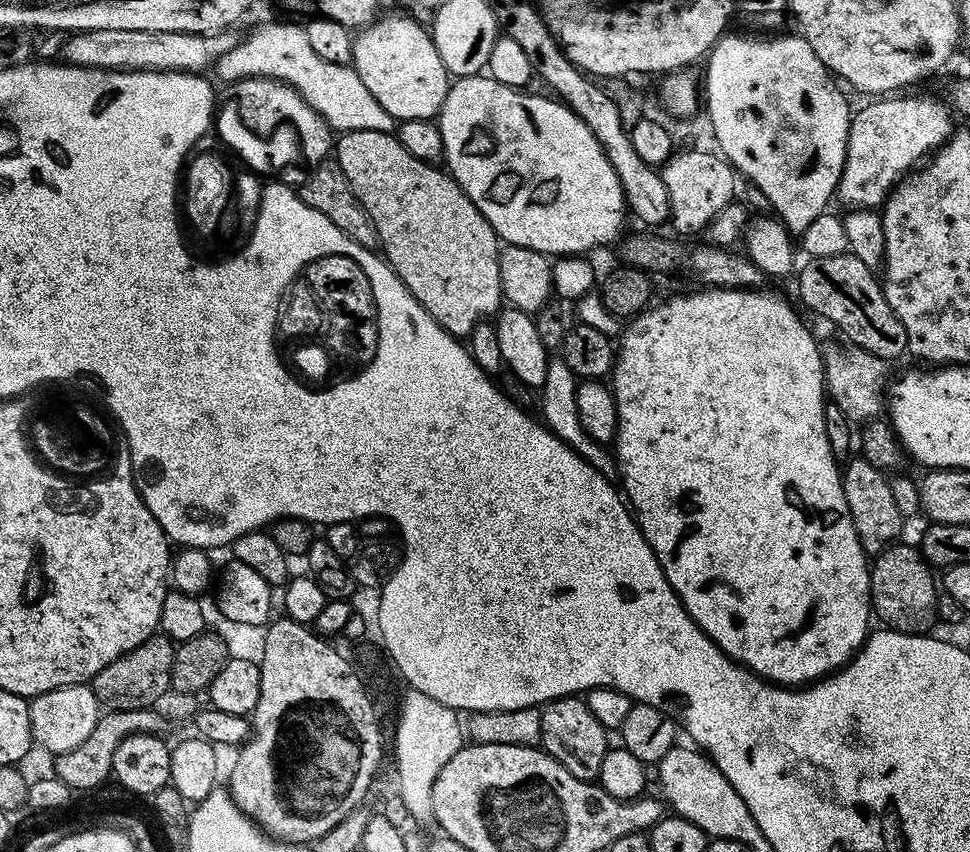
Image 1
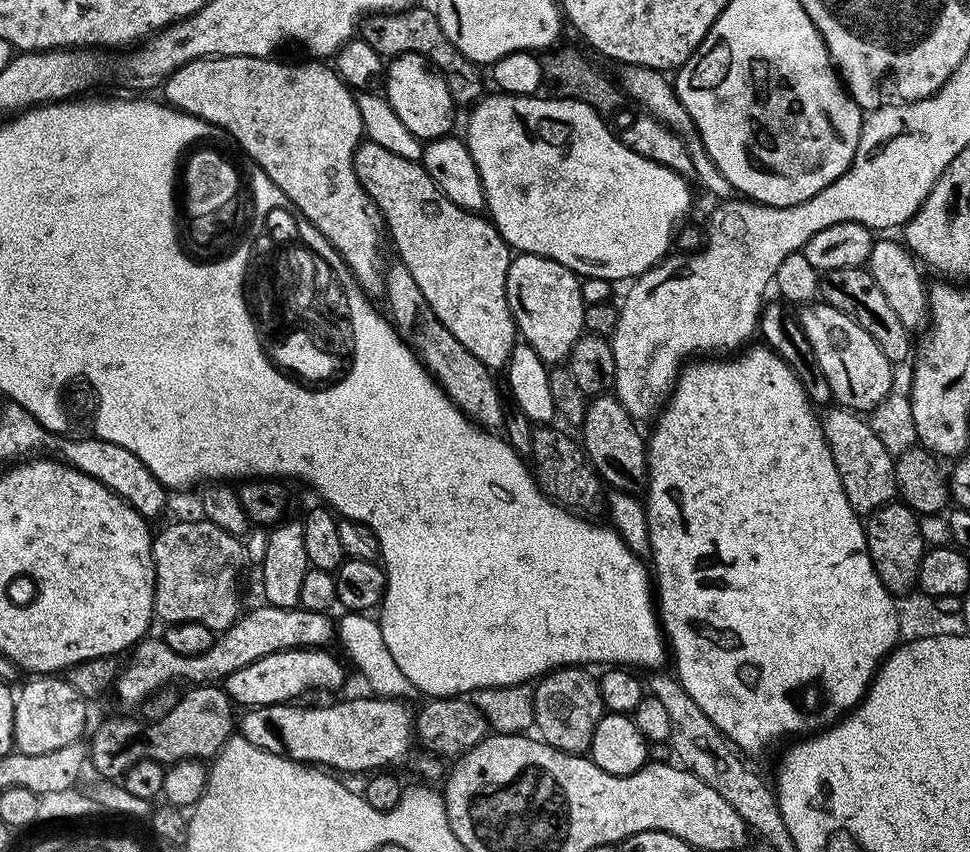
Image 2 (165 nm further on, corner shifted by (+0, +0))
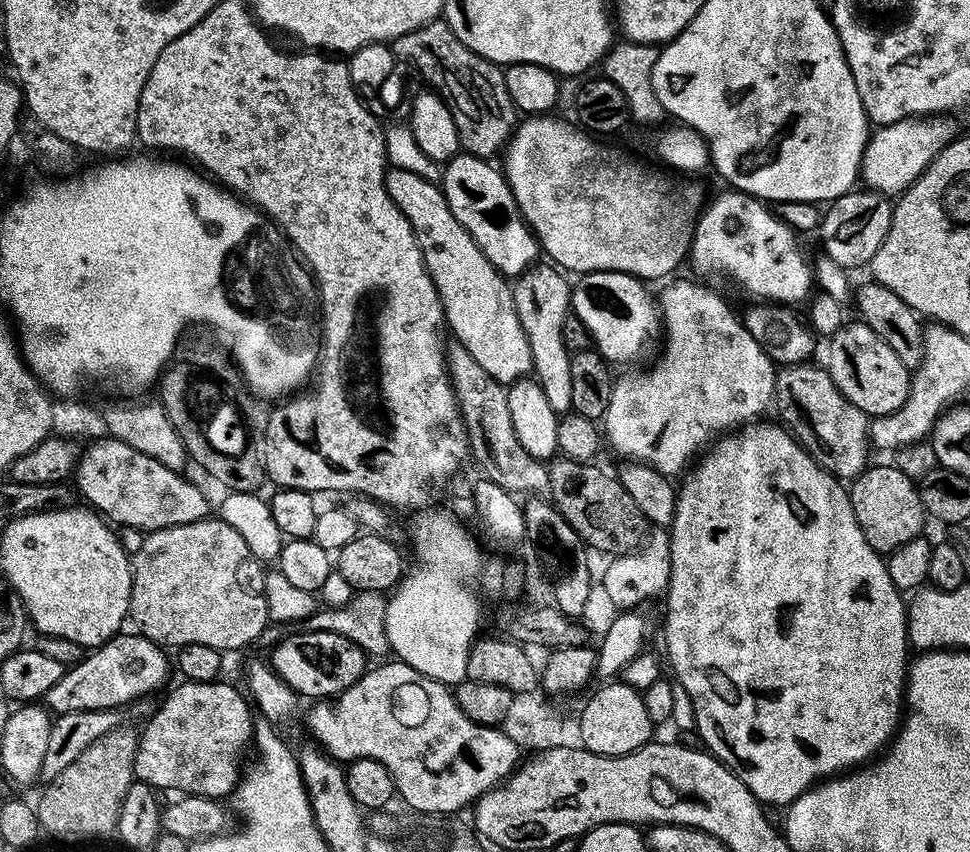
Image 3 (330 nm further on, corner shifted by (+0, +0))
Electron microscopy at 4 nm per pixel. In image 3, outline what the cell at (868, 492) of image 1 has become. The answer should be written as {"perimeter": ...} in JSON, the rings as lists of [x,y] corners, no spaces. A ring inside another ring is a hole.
{"perimeter":[[[805,362],[803,364],[789,364],[781,367],[776,374],[776,395],[774,397],[774,408],[775,411],[780,411],[778,416],[779,423],[783,424],[789,432],[795,436],[796,441],[807,450],[815,460],[818,460],[822,467],[828,472],[832,473],[833,476],[839,478],[844,482],[851,482],[864,473],[865,468],[869,467],[870,460],[868,460],[868,452],[870,453],[870,441],[868,438],[868,426],[870,423],[870,417],[865,414],[862,410],[858,410],[858,406],[854,406],[854,402],[850,402],[850,398],[846,398],[842,394],[842,390],[838,390],[838,386],[834,386],[834,382],[830,378],[827,367],[821,366],[820,368],[816,365],[816,362]]]}

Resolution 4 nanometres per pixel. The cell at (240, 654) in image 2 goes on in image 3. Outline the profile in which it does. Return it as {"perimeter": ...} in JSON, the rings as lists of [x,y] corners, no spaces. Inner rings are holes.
{"perimeter":[[[119,632],[116,633],[111,639],[109,639],[106,643],[101,644],[99,648],[95,649],[94,651],[91,651],[88,655],[85,655],[83,660],[72,667],[69,667],[62,678],[58,680],[50,688],[50,690],[47,692],[46,696],[44,697],[44,704],[45,707],[48,708],[48,710],[51,713],[54,713],[55,715],[64,715],[66,713],[82,713],[82,712],[100,712],[100,711],[115,711],[118,709],[123,708],[122,706],[146,695],[152,693],[154,690],[158,689],[166,680],[168,676],[168,664],[170,668],[170,660],[168,657],[168,660],[165,655],[167,653],[163,650],[163,647],[161,645],[158,645],[154,643],[150,639],[146,639],[143,635],[141,635],[139,632],[133,632],[133,634],[126,634],[127,632]]]}

